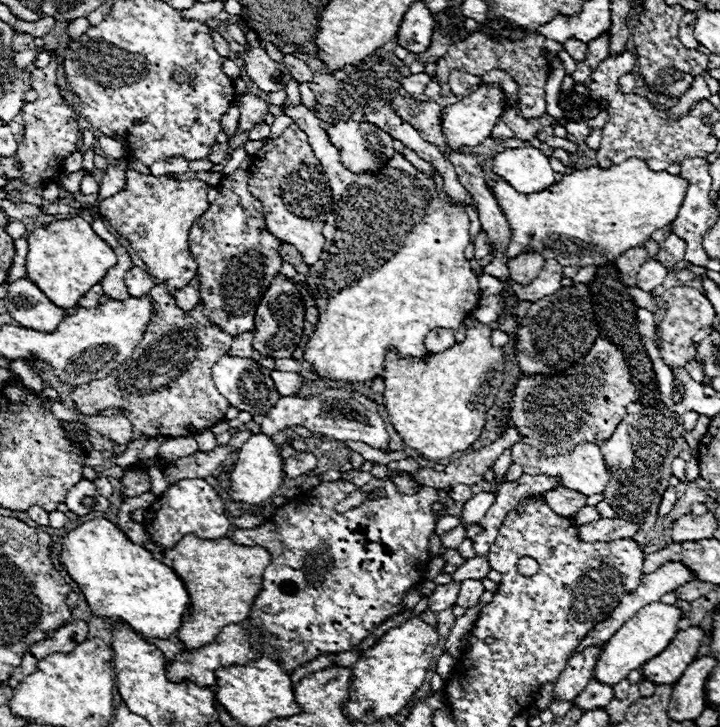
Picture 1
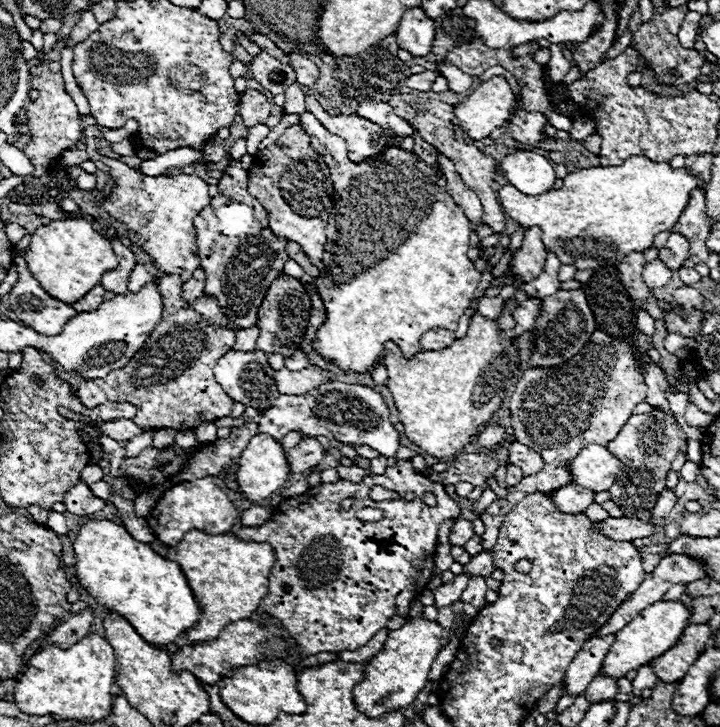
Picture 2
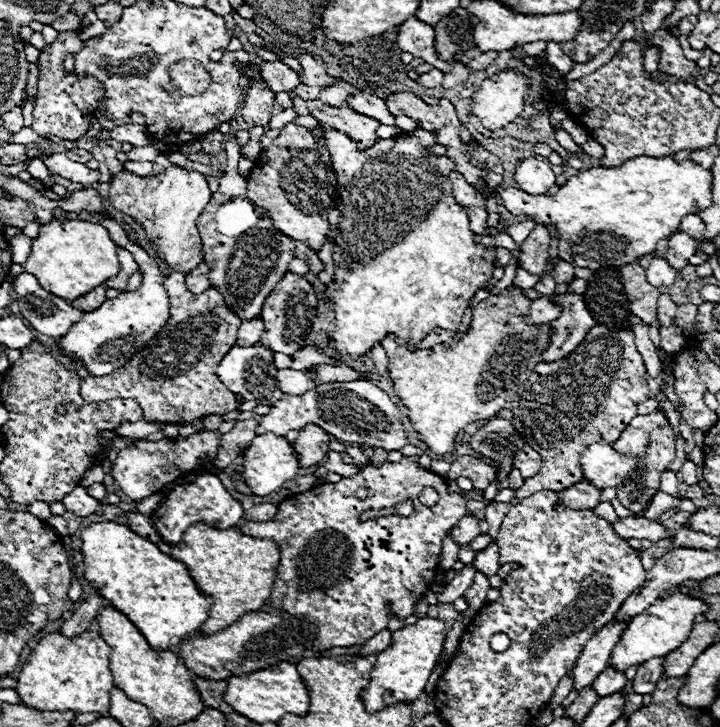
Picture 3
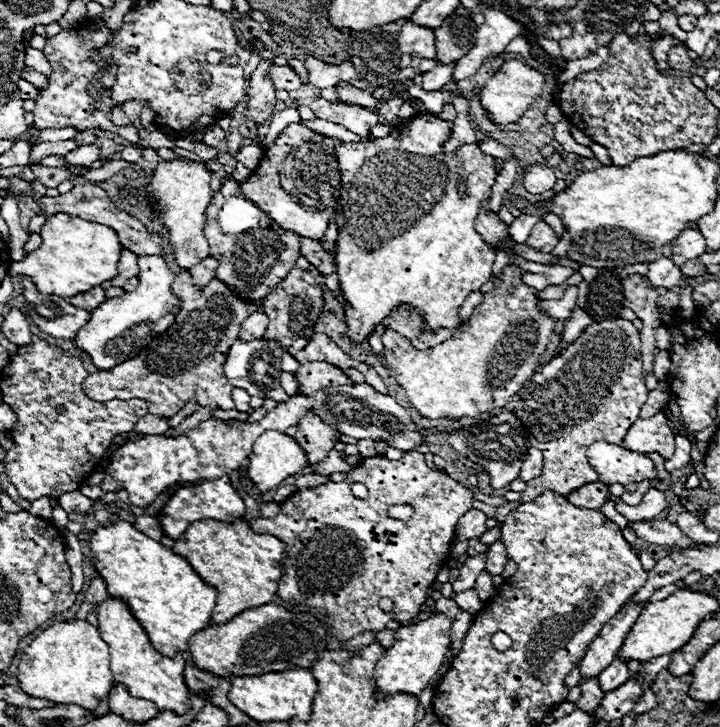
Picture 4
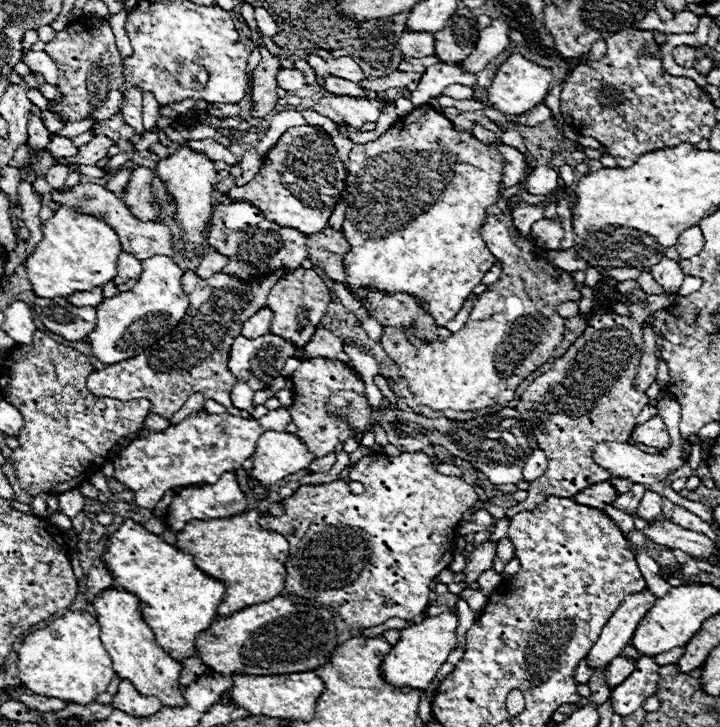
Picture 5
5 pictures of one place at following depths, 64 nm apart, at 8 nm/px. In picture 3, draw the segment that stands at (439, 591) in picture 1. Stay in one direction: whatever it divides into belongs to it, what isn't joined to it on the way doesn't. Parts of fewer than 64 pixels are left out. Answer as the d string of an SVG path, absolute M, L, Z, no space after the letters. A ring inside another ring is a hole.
M466 564L466 566L456 574L456 578L446 584L446 590L438 596L438 600L440 600L440 602L454 602L456 598L464 596L464 592L472 586L476 572L478 572L478 570L476 570L472 564Z

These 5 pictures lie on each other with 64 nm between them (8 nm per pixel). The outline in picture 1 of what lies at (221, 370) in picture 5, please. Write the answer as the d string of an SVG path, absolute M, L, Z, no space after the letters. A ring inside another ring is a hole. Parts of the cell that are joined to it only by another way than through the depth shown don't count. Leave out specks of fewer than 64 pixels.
M164 282L156 284L150 296L156 312L136 352L104 380L80 384L72 392L72 400L84 416L96 416L110 406L124 408L134 426L132 440L140 436L190 436L190 432L206 430L220 422L230 408L230 402L214 386L212 366L228 354L234 338L204 316L202 304L196 304L190 312L176 308L176 298Z

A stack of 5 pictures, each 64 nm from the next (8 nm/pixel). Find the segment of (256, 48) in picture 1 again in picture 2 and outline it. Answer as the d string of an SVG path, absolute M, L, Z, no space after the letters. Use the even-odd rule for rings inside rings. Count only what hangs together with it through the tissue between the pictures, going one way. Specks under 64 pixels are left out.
M262 52L260 56L256 56L252 60L250 74L262 84L264 90L268 90L272 94L286 92L286 88L296 82L296 72L288 64L278 62L276 58L272 58L266 52Z

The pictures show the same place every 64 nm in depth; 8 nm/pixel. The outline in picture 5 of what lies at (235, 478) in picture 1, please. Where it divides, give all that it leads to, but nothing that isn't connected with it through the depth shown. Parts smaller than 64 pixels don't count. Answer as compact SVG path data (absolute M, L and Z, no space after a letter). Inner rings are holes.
M264 432L256 444L252 462L254 460L256 464L252 468L252 476L264 486L270 486L288 474L308 468L314 460L314 454L296 434Z

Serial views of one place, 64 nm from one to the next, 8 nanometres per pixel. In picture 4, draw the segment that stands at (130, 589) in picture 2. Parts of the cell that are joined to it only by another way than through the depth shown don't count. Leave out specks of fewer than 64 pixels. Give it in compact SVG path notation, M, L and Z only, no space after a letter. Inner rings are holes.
M118 522L98 528L90 538L90 548L96 570L108 580L108 592L130 604L132 614L138 616L158 652L172 658L186 652L190 638L210 624L218 596L216 588L206 584L184 556L142 534L134 524Z

